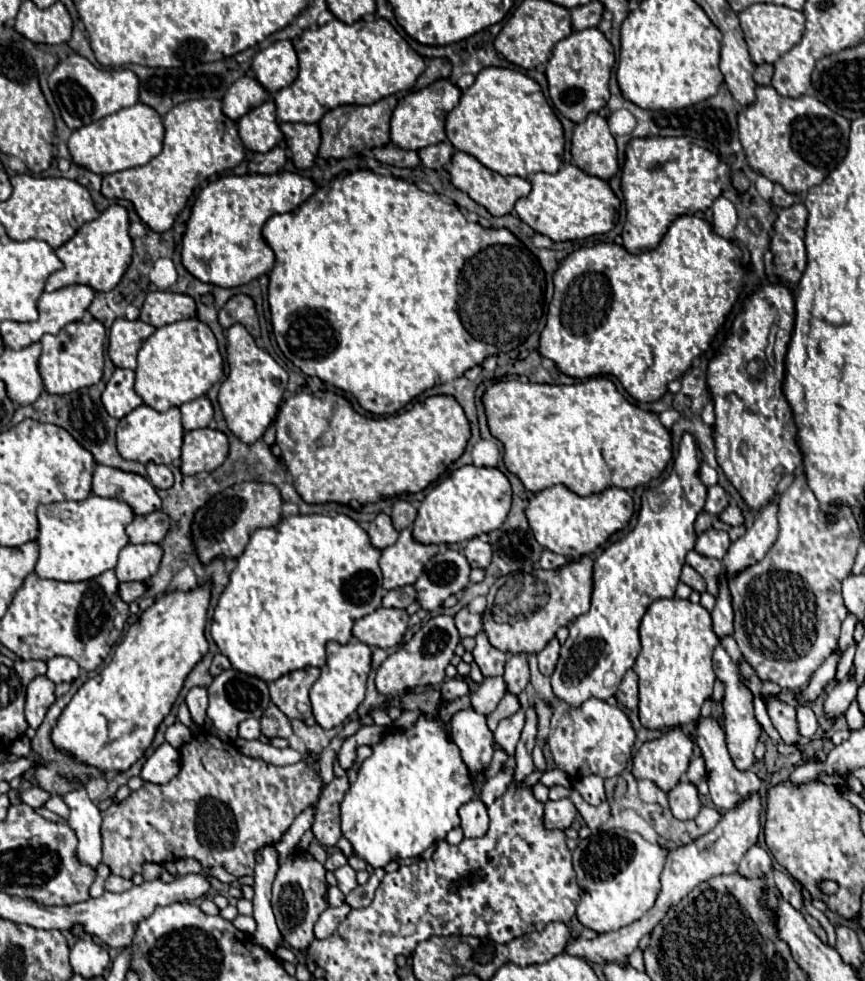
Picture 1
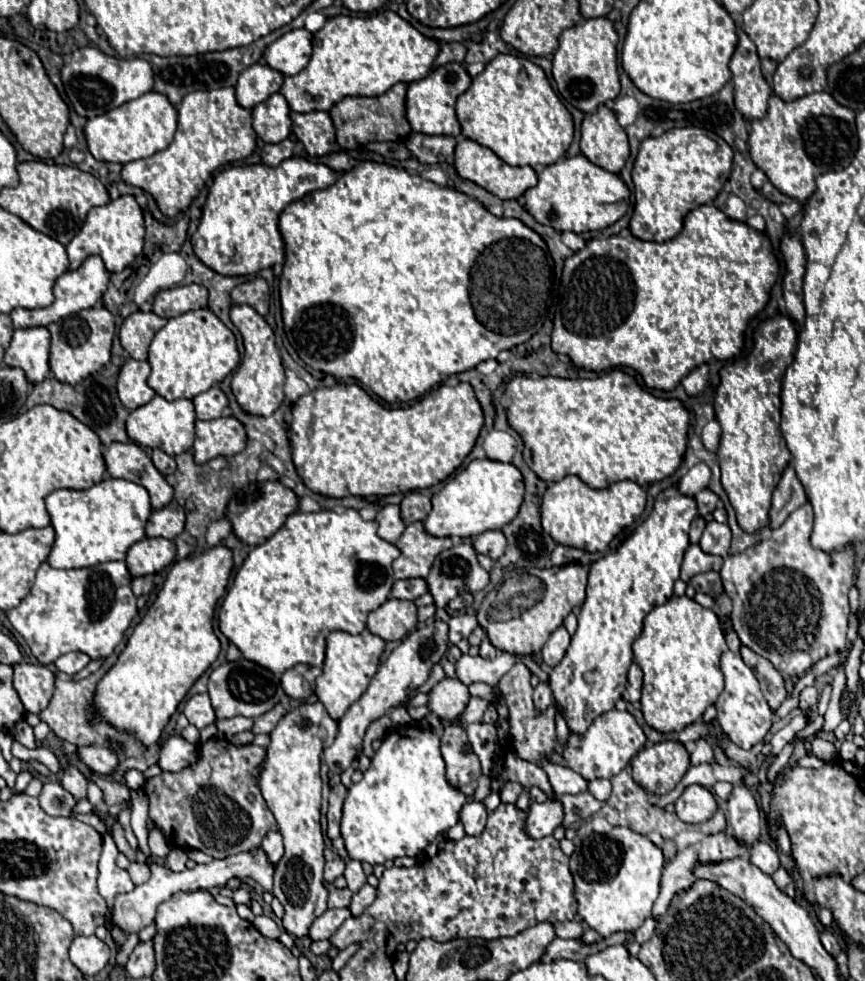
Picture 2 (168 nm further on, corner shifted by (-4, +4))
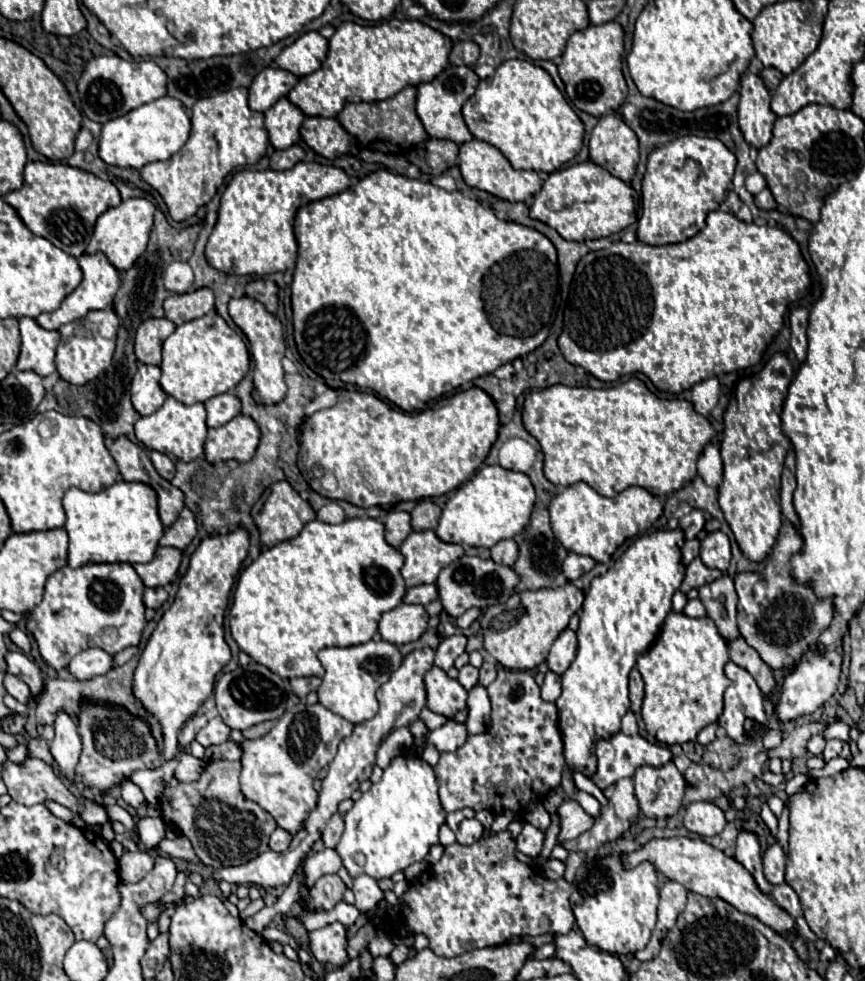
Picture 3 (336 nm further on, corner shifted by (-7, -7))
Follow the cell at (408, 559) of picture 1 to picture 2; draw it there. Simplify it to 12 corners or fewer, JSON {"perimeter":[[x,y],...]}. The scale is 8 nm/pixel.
{"perimeter":[[411,523],[395,543],[395,579],[427,577],[435,557],[451,549]]}

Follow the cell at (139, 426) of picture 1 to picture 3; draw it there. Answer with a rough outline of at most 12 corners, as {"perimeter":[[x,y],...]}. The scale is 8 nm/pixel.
{"perimeter":[[172,396],[142,416],[136,438],[190,462],[206,440],[204,404]]}

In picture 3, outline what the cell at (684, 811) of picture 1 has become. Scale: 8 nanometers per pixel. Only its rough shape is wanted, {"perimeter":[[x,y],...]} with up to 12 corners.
{"perimeter":[[692,802],[684,826],[700,836],[724,830],[724,812],[712,802]]}

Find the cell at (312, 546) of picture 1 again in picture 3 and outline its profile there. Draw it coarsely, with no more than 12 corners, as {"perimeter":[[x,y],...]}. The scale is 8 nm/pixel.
{"perimeter":[[312,520],[244,568],[232,638],[282,678],[372,640],[404,556]]}

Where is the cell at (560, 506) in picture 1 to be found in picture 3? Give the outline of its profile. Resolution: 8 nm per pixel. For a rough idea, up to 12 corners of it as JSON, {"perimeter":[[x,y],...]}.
{"perimeter":[[586,482],[550,502],[556,538],[570,552],[610,562],[646,532],[662,502],[640,486],[618,498]]}

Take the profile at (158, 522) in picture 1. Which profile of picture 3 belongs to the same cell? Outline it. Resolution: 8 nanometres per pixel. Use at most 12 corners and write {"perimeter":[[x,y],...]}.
{"perimeter":[[184,508],[160,546],[184,550],[196,536],[194,514]]}

